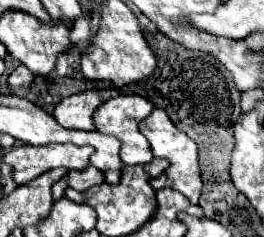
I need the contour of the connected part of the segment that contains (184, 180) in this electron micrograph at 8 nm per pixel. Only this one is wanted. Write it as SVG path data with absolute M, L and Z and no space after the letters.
M159 108L153 110L145 120L139 122L139 130L149 140L149 146L153 150L153 154L163 154L163 158L169 160L169 168L161 176L151 178L149 184L155 190L169 186L169 188L185 194L191 204L197 204L199 192L201 192L201 186L203 186L201 184L201 176L199 176L199 166L197 166L197 144L187 134L177 130L173 126L173 122L167 118L167 114L163 110L159 110Z

